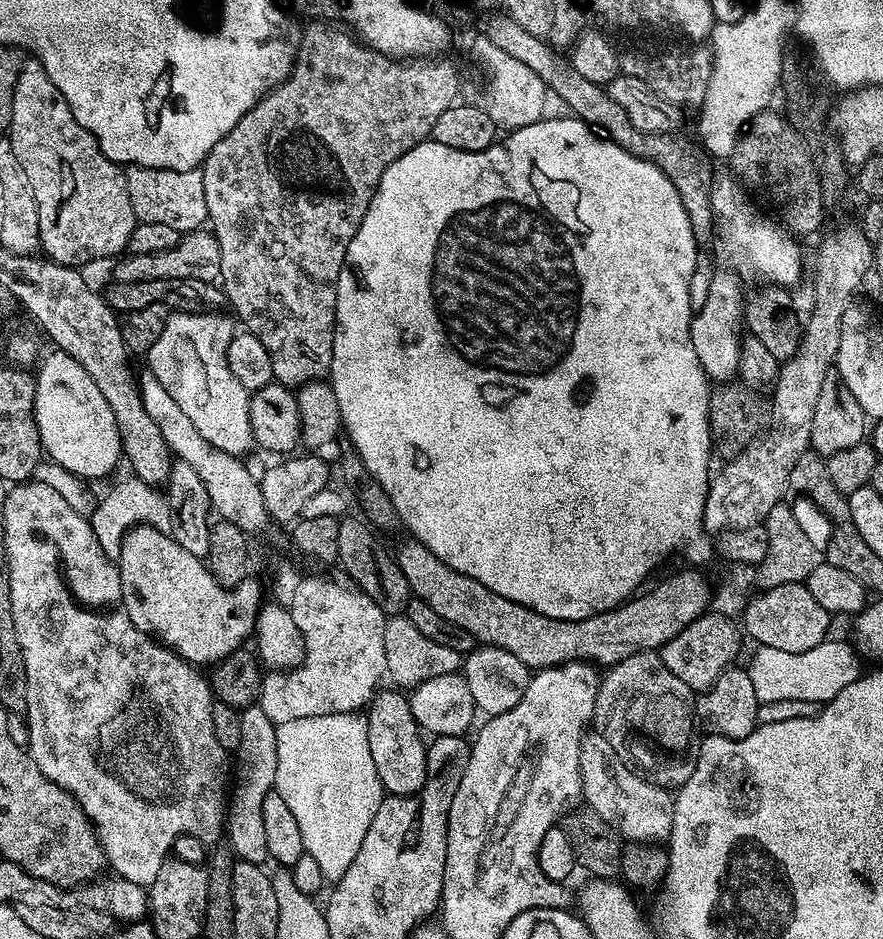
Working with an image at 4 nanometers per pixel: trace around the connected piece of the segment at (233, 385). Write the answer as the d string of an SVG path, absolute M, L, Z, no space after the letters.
M205 310L202 312L173 311L166 322L166 330L162 330L162 338L154 342L154 346L146 354L147 367L163 389L178 402L179 409L194 422L194 427L206 442L226 454L243 457L243 452L254 448L252 427L250 426L249 392L234 378L234 370L230 370L230 362L226 360L226 350L230 350L230 342L234 335L233 317L220 316L219 311Z

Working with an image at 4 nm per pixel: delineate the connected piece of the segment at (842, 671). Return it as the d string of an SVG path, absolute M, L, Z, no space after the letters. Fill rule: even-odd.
M829 638L823 640L814 650L806 650L802 654L790 654L786 650L774 650L774 646L757 647L752 661L746 664L750 674L750 682L754 682L754 694L758 694L761 704L766 702L814 702L821 706L828 703L850 682L862 675L861 657L855 647L844 640Z

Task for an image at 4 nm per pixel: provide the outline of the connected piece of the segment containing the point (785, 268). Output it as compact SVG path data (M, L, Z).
M717 175L712 181L712 215L714 224L718 232L722 232L722 240L731 262L748 271L754 272L758 276L765 276L767 283L772 286L793 286L800 280L800 248L795 244L793 233L779 223L771 224L764 216L759 216L752 209L752 204L748 201L749 193L745 191L739 180L731 175Z

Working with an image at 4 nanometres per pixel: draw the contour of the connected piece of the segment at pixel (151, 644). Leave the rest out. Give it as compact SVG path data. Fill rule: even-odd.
M20 482L9 491L8 496L2 502L4 508L4 528L2 535L6 538L6 562L10 570L10 606L14 610L14 634L18 634L18 646L22 646L22 662L26 662L26 702L28 710L26 719L28 722L28 746L27 751L31 752L34 762L38 762L38 770L42 770L42 774L46 774L46 778L50 778L50 782L54 782L58 786L62 786L62 790L66 790L78 803L80 808L87 814L88 820L96 829L96 836L100 840L100 844L104 847L104 859L107 867L117 877L129 879L130 882L138 883L143 886L150 886L154 882L154 878L158 878L158 870L162 870L164 861L169 859L172 848L172 843L179 836L192 835L194 839L201 840L204 844L215 845L216 839L225 835L225 811L230 795L230 756L225 752L222 746L218 746L218 738L214 738L214 718L212 717L212 706L214 697L212 695L212 685L206 679L199 667L193 666L187 660L183 660L180 656L170 648L165 648L163 644L157 642L148 633L138 630L138 626L134 626L134 622L130 622L130 614L126 614L126 606L122 602L122 586L120 585L120 569L102 550L102 546L98 546L98 538L94 538L94 530L92 529L92 521L87 516L78 514L78 510L68 505L66 498L62 498L62 494L58 494L58 490L54 490L50 486L39 482Z

